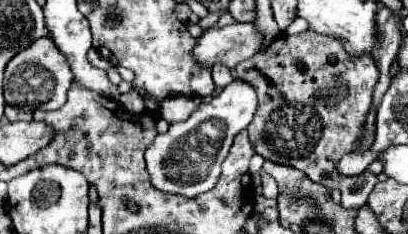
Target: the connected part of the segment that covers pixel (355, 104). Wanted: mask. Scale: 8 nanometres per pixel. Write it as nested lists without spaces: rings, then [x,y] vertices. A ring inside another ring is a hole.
[[[316,31],[278,35],[266,51],[236,65],[234,77],[252,85],[258,93],[258,109],[248,125],[254,151],[266,161],[304,171],[314,183],[340,189],[342,207],[362,207],[378,183],[376,175],[364,171],[346,177],[336,171],[336,163],[342,155],[352,153],[362,139],[378,75],[372,57],[354,61],[332,37]]]

